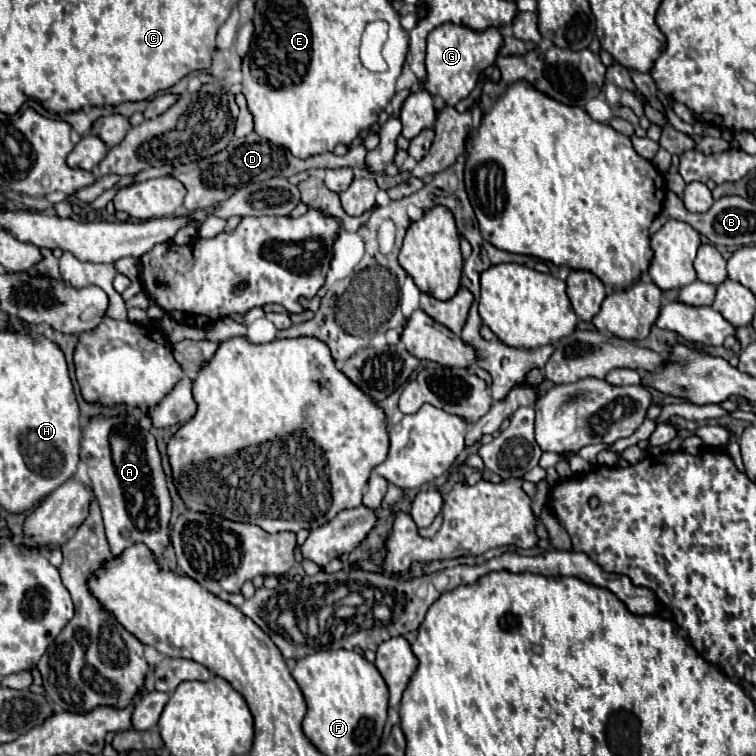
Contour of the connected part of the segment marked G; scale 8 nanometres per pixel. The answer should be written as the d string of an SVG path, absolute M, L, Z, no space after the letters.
M443 23L443 25L435 27L427 35L425 89L431 95L443 97L443 101L449 105L457 105L461 99L467 99L469 93L477 85L479 73L495 63L495 57L499 55L501 47L503 47L501 33L503 33L501 27L487 27L485 31L475 31L471 27L455 25L455 23Z

